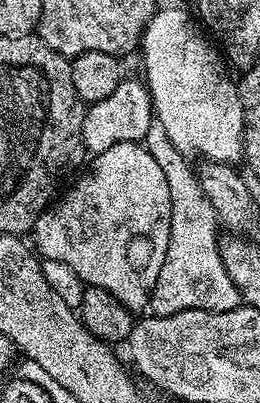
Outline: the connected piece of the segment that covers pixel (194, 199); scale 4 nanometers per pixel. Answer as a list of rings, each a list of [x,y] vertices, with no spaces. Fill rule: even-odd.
[[[156,123],[150,125],[143,144],[151,159],[163,167],[171,199],[169,246],[159,271],[159,279],[149,297],[148,312],[155,317],[166,317],[172,313],[181,313],[184,309],[206,309],[208,313],[222,313],[237,308],[243,298],[231,275],[224,269],[221,245],[217,241],[218,218],[202,192],[202,182],[197,177],[193,178],[192,171],[181,158],[184,157],[182,150],[169,142],[163,126]]]

